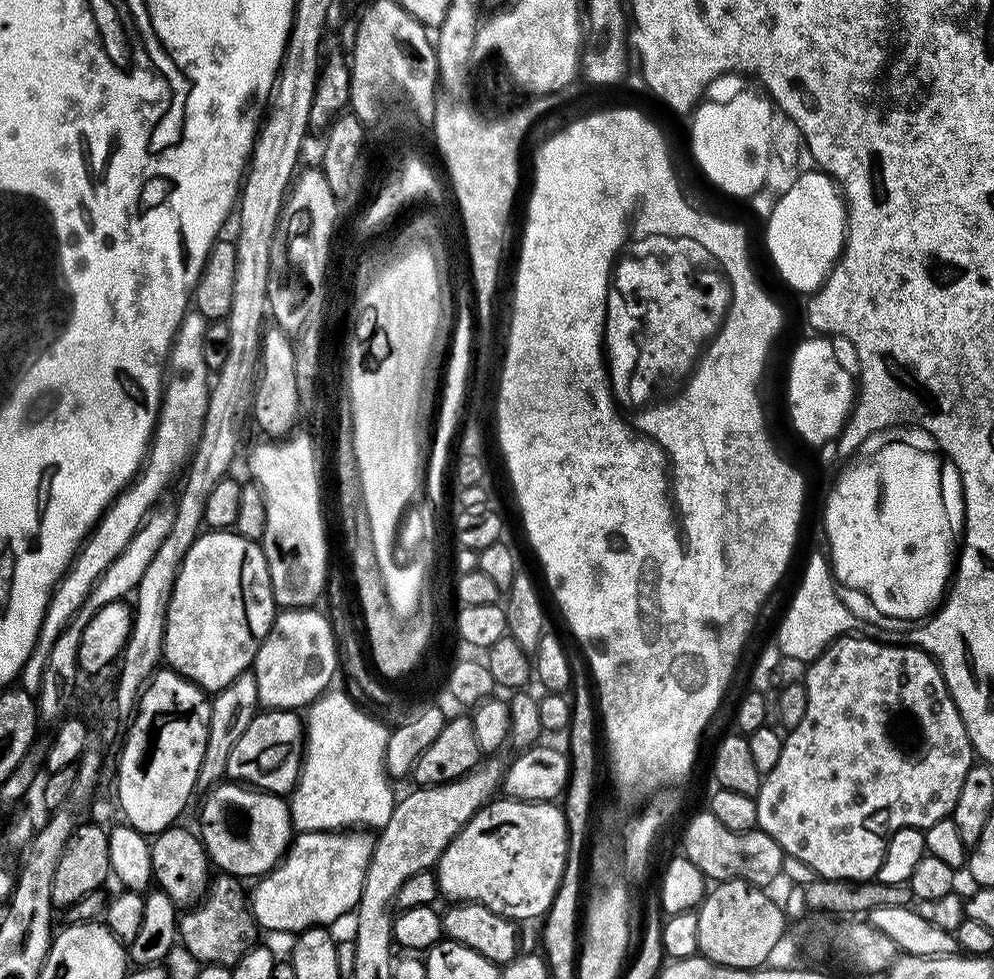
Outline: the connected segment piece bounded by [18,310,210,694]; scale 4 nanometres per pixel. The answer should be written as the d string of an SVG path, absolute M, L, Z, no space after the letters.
M196 310L189 311L180 324L180 329L176 333L176 340L172 344L172 349L169 352L169 357L166 361L166 374L168 379L165 381L162 390L160 415L157 416L157 428L153 433L153 441L149 447L144 466L140 469L136 479L129 484L115 500L113 500L108 511L100 517L99 524L92 529L91 536L84 541L80 551L77 552L76 559L72 561L72 567L64 573L64 577L62 577L60 583L56 585L56 590L52 594L52 600L48 603L48 609L44 615L44 621L40 627L40 633L36 639L34 650L30 654L26 666L20 671L18 677L19 687L23 688L25 692L31 692L33 694L39 692L40 687L42 686L43 675L46 673L47 660L50 658L50 652L54 648L54 642L56 642L58 636L66 630L68 623L72 620L72 616L86 601L92 587L99 582L99 578L103 572L124 550L126 550L127 544L134 538L136 531L138 531L141 524L144 523L144 520L147 519L148 513L161 502L162 495L160 494L167 486L169 480L175 478L176 468L183 460L184 452L187 451L186 453L189 453L197 443L201 430L201 422L204 419L204 414L207 410L210 389L210 374L208 378L208 368L204 358L204 336L206 334L206 327L208 327L206 318Z

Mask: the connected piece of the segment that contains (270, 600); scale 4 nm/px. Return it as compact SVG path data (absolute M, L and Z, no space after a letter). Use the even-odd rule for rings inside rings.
M204 530L197 536L196 540L190 546L186 558L180 564L180 570L176 575L176 581L173 586L173 594L170 598L168 613L165 618L163 659L171 671L184 676L190 682L194 682L205 692L215 694L221 692L223 688L230 686L244 672L249 671L256 663L256 655L262 646L262 642L270 634L272 623L276 621L278 615L278 605L272 587L270 586L270 570L264 557L263 547L257 541L250 538L242 538L234 530Z

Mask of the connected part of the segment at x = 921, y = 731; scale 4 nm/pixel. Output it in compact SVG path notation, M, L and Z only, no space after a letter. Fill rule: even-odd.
M845 634L833 642L817 660L807 665L808 673L802 677L806 690L806 714L802 714L802 722L784 736L782 755L774 770L763 773L760 781L760 792L755 796L756 828L770 834L774 842L778 842L785 857L805 864L817 877L825 880L874 880L882 866L882 858L886 854L888 839L903 828L926 829L934 826L934 822L951 817L954 806L958 802L958 793L962 791L962 782L966 782L966 774L972 769L974 753L972 743L966 734L966 726L958 714L958 706L952 700L950 690L946 686L944 676L940 672L931 654L915 643L883 644L880 640L871 640L868 636L852 636Z

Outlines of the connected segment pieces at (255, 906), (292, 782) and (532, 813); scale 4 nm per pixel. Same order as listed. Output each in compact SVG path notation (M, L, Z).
M368 830L300 832L288 845L284 859L272 871L259 877L253 883L256 885L250 888L252 919L261 929L269 928L272 932L299 934L307 928L327 926L334 922L334 918L342 918L342 914L357 907L375 844L373 833Z
M257 711L255 718L246 730L246 734L242 734L242 738L238 738L238 742L234 742L234 750L230 750L230 762L226 762L227 779L262 792L272 792L275 796L287 797L295 788L300 777L300 768L304 764L305 743L306 724L299 711Z
M496 798L466 822L461 832L446 846L434 871L440 896L448 902L481 904L507 920L521 922L536 920L539 916L541 919L552 907L567 861L568 827L563 811L555 803Z

